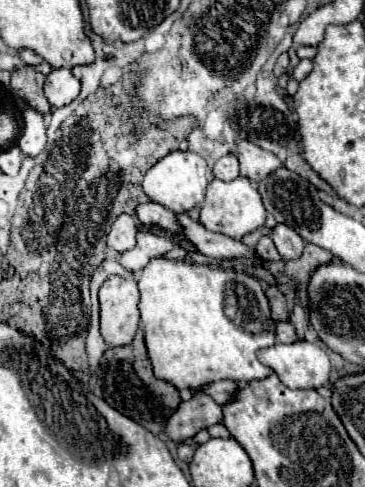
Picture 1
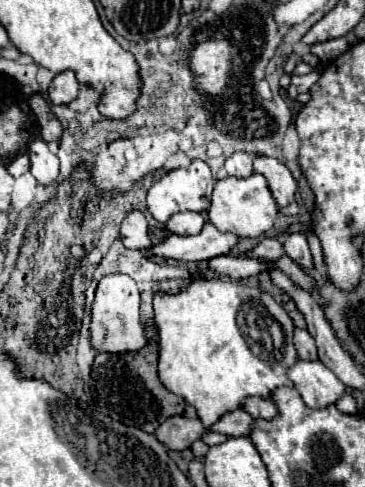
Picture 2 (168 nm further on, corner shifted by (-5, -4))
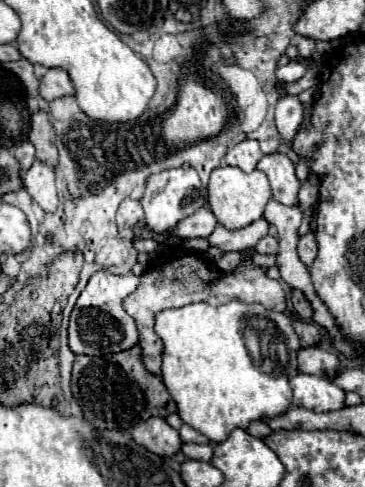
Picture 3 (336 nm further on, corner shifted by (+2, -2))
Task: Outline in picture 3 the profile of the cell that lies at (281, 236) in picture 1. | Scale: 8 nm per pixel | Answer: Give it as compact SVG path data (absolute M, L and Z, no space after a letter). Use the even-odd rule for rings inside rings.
M306 233L298 239L298 257L300 261L310 267L312 261L316 259L316 253L318 253L318 247L316 247L316 237L314 233Z

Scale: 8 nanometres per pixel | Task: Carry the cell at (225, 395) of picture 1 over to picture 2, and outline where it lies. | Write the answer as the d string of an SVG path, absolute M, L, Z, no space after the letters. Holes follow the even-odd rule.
M247 397L247 401L243 403L243 411L251 413L253 419L273 419L277 409L275 405L269 401L269 399L263 399L263 397Z

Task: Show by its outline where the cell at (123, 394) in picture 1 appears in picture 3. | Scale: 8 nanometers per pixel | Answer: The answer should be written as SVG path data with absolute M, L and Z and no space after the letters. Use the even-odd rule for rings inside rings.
M132 347L108 359L78 355L72 367L72 395L78 401L84 419L96 429L128 431L140 421L168 417L176 411L176 403L168 395L162 379L144 369L140 347Z

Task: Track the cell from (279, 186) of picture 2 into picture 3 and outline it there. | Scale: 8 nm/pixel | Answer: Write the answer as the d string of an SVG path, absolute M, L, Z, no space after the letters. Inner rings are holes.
M282 153L266 155L260 159L256 167L268 175L272 185L272 195L276 201L284 205L298 205L300 181L296 177L294 163L286 155Z

